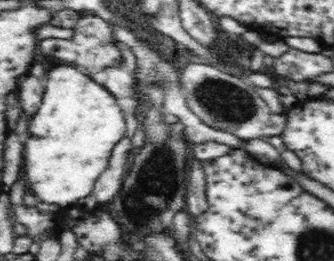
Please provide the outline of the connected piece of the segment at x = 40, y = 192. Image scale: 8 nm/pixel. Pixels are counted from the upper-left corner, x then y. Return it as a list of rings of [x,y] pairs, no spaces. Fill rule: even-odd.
[[[58,65],[44,78],[45,87],[41,105],[29,122],[28,142],[23,144],[21,166],[26,176],[24,186],[34,194],[38,202],[72,208],[78,200],[90,196],[98,177],[108,168],[114,146],[126,136],[124,113],[116,103],[115,96],[83,70],[72,65]]]

